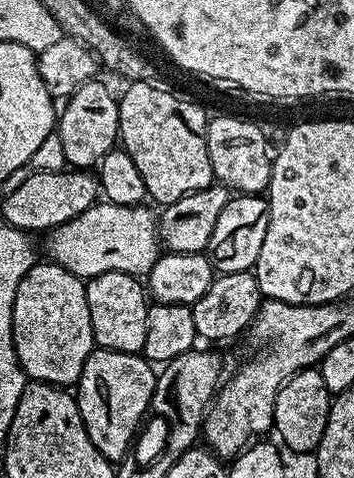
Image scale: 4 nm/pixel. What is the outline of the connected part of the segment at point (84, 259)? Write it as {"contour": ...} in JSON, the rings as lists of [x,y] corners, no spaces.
{"contour":[[[101,200],[91,205],[82,215],[62,223],[57,229],[51,230],[48,241],[47,260],[53,265],[60,265],[66,271],[81,279],[97,277],[106,271],[122,271],[133,275],[146,275],[154,267],[162,252],[160,244],[160,226],[157,214],[148,210],[147,204],[115,205]]]}

